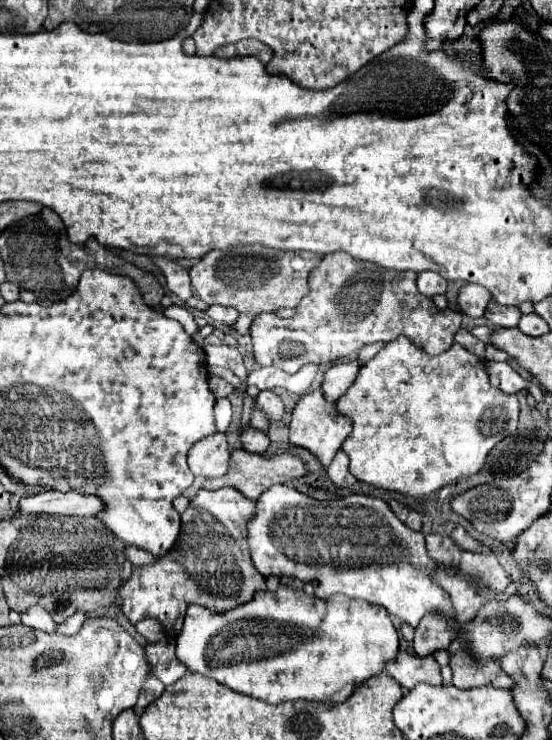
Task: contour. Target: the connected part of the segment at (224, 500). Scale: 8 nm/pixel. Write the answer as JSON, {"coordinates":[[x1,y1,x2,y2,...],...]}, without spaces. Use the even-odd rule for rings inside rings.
{"coordinates":[[233,487,217,491,199,489,183,513,183,531,171,553,159,557,153,565,133,567,131,577,119,585,117,593,123,601,123,613,131,623,153,617,161,621,167,635,175,637,183,625,189,603,225,611,245,603,251,593,267,589,267,585,261,583,261,575,255,569,247,547,247,521,255,517,253,511,255,501,249,501],[205,583,209,583,209,587,205,587]]}

